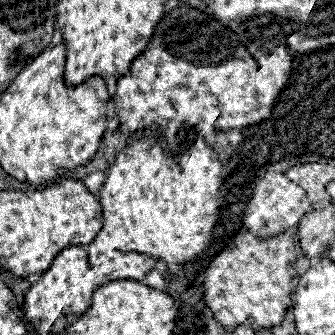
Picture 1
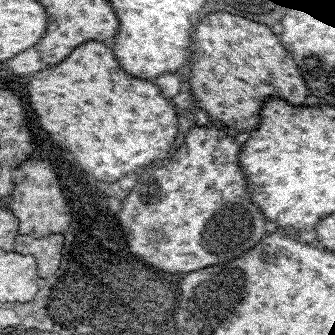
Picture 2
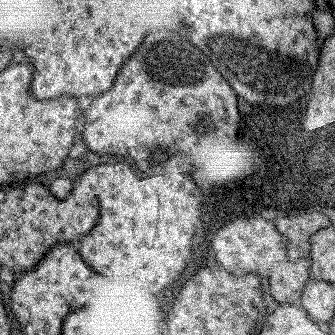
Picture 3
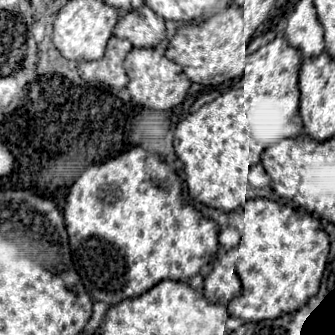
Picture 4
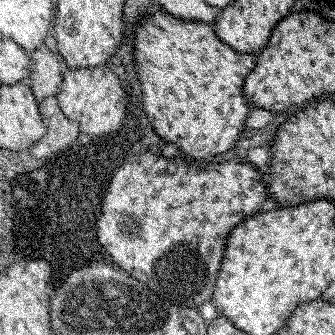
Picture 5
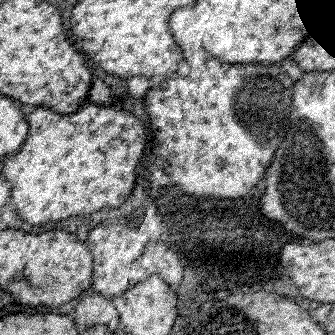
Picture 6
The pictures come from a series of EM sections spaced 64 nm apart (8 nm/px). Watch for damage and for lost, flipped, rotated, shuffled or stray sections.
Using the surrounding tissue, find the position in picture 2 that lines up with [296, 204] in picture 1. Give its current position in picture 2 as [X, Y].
[32, 224]

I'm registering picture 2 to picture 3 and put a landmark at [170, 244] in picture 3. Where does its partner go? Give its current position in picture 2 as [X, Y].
[69, 119]

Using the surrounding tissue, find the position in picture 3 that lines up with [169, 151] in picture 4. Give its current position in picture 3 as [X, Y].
[193, 181]

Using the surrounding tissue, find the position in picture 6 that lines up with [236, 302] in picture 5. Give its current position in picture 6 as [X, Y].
[290, 39]

